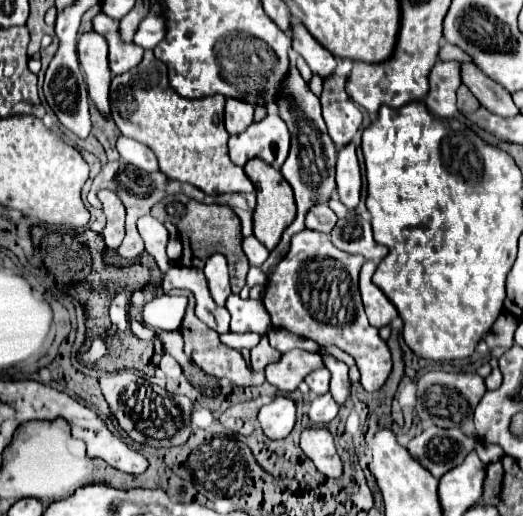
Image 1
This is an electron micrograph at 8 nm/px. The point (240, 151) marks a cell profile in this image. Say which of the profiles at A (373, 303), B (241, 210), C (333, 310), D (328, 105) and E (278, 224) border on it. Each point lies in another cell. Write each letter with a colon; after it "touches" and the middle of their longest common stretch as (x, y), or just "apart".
A: apart
B: apart
C: apart
D: apart
E: touches (262, 161)

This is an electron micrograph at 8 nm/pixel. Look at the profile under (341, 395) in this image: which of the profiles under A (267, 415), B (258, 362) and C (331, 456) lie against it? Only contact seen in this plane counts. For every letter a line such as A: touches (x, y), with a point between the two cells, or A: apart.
A: apart
B: apart
C: apart

